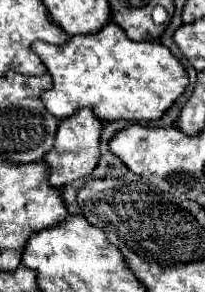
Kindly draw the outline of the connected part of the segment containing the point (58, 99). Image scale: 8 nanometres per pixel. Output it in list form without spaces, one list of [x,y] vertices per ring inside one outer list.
[[[115,23],[95,35],[71,37],[65,45],[35,41],[33,49],[53,77],[53,89],[43,95],[43,103],[57,119],[89,107],[101,121],[157,121],[189,85],[185,67],[165,45],[131,41]]]

